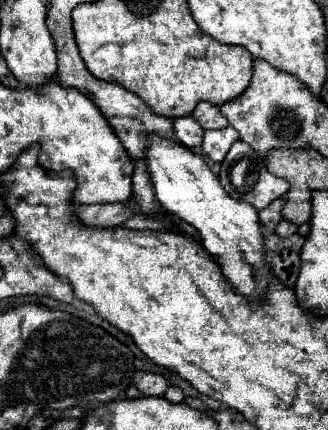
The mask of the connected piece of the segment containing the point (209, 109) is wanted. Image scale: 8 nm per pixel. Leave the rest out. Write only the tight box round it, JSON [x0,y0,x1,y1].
[192,102,228,130]

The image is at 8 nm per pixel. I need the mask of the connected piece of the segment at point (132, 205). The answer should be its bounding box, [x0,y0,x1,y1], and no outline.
[76,196,140,226]

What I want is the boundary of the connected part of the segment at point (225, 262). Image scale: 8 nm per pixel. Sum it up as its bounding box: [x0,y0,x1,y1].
[146,132,268,300]

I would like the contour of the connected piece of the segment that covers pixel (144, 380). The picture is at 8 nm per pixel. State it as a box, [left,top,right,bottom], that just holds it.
[134,370,170,396]

